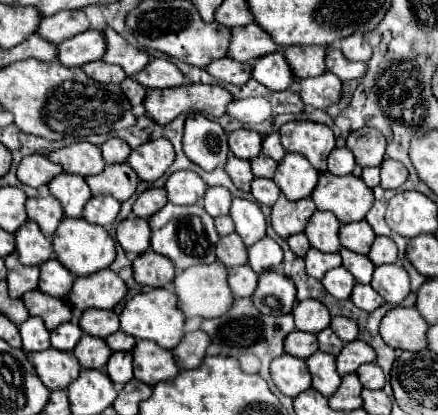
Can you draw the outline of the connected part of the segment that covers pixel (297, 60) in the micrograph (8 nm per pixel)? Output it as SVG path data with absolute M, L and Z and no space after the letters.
M286 46L284 56L294 70L296 78L320 76L326 72L326 50L324 48L306 48L306 46Z

